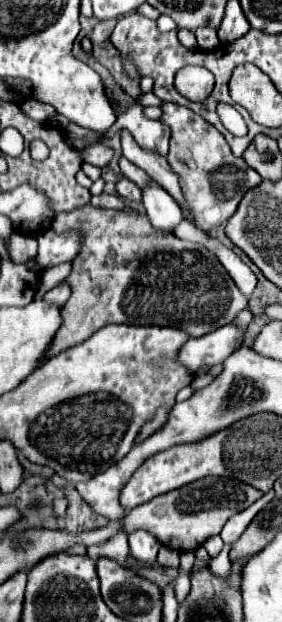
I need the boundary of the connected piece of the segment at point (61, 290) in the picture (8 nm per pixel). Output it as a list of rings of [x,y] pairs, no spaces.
[[[62,281],[62,283],[56,285],[54,289],[50,289],[42,299],[44,299],[44,303],[52,303],[52,305],[56,305],[56,307],[62,307],[62,305],[68,301],[68,297],[70,297],[70,289],[68,289],[68,285]]]

